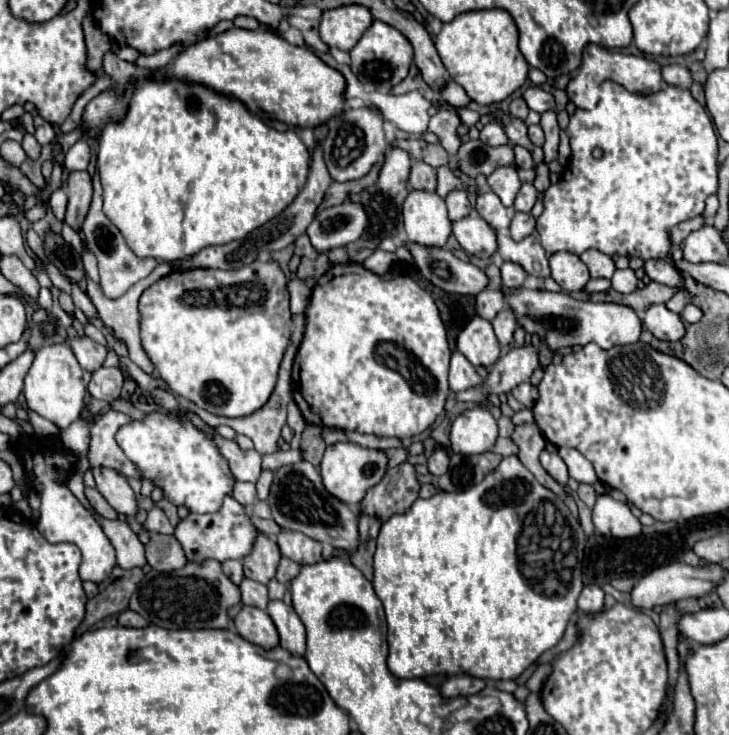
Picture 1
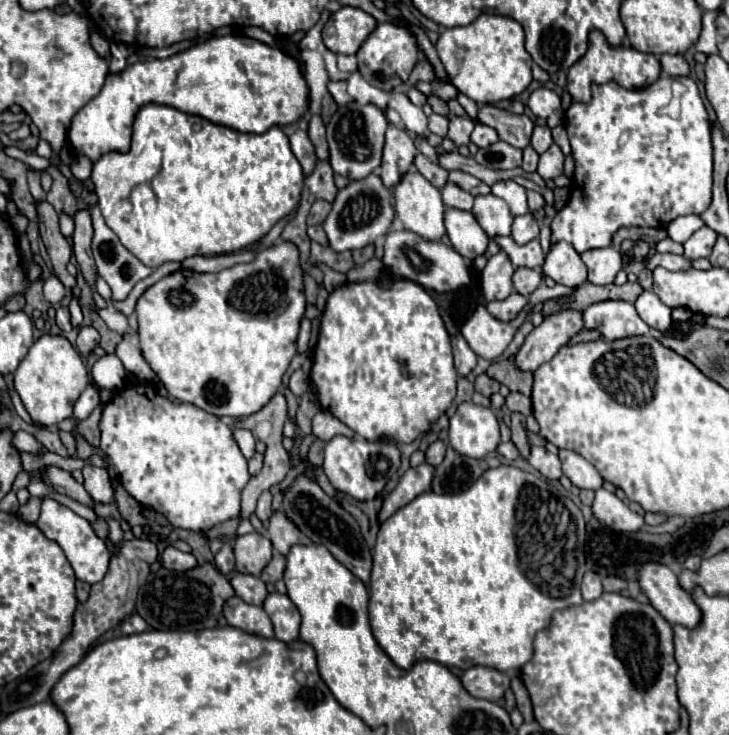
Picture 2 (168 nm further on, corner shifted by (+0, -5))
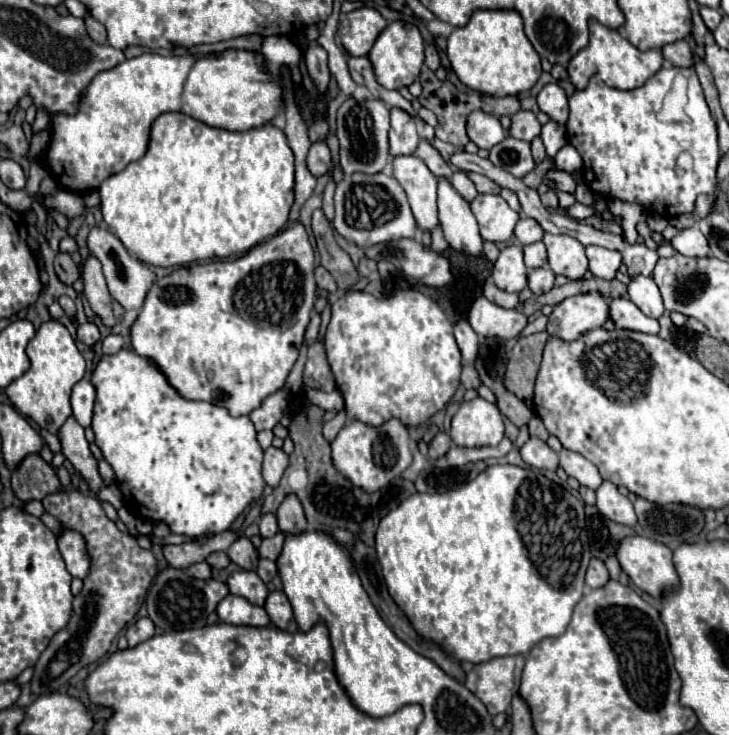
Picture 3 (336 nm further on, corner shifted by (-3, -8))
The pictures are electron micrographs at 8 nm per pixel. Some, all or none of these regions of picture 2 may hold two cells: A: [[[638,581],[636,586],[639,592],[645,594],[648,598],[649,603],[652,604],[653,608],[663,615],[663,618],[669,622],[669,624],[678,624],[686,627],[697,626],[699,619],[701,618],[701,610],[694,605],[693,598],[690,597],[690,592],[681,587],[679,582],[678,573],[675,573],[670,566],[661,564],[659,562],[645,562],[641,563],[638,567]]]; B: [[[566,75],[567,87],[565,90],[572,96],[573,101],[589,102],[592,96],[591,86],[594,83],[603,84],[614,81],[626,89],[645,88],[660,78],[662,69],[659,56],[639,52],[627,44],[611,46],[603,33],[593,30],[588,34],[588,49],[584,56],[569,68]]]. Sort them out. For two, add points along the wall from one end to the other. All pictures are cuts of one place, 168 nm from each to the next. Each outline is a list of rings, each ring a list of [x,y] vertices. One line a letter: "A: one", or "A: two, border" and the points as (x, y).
A: one
B: one

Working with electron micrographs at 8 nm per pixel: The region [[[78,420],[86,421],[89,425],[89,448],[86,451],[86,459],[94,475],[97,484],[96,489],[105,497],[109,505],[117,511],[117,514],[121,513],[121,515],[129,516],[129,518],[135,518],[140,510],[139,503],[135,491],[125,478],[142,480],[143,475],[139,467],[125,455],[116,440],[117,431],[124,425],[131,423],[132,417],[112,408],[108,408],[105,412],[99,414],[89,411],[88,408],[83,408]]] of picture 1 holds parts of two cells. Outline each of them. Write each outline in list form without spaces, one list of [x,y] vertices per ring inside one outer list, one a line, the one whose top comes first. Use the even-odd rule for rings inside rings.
[[[83,408],[78,420],[89,425],[89,448],[86,451],[90,469],[107,468],[131,479],[143,479],[139,467],[119,447],[116,434],[121,427],[131,423],[132,417],[122,411],[108,408],[99,414]]]
[[[94,468],[92,470],[96,489],[105,497],[109,505],[117,511],[117,514],[135,518],[139,513],[139,503],[135,491],[127,482],[126,477],[115,473],[112,469]]]

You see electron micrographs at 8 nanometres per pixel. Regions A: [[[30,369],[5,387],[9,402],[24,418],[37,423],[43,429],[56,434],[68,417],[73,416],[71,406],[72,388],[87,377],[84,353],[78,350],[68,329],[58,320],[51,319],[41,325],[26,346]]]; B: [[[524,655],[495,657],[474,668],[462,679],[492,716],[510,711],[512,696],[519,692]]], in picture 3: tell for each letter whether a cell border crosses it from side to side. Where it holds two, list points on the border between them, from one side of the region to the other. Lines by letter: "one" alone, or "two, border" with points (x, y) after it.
A: one
B: one

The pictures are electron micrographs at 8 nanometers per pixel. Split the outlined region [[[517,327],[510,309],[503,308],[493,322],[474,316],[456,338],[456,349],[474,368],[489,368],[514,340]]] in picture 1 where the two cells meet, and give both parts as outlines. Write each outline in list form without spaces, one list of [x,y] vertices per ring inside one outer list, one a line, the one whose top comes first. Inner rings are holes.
[[[503,308],[493,319],[491,326],[499,344],[504,348],[509,347],[509,344],[514,340],[515,328],[518,327],[517,322],[514,320],[513,312],[510,312],[510,309]]]
[[[474,316],[456,338],[456,349],[474,368],[489,368],[500,359],[504,347],[499,344],[491,322]]]

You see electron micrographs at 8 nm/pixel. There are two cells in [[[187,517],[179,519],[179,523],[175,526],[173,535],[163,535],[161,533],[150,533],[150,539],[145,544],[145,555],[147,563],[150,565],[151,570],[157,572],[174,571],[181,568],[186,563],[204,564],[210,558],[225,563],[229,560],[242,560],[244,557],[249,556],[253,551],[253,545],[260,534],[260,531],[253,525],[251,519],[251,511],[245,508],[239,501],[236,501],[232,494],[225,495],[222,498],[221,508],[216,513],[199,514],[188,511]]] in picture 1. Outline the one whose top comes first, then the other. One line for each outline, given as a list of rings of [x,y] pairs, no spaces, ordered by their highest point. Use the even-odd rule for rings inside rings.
[[[232,494],[222,498],[221,508],[216,513],[199,514],[192,511],[188,513],[187,517],[179,519],[173,531],[188,562],[204,564],[204,561],[211,558],[223,564],[229,560],[242,560],[252,553],[260,531],[253,525],[250,509],[236,501]]]
[[[150,533],[150,539],[147,544],[145,544],[145,555],[147,563],[150,565],[151,570],[157,572],[168,572],[174,571],[175,569],[181,568],[186,563],[188,563],[185,557],[185,552],[181,548],[179,541],[175,539],[174,535],[163,535],[161,533]]]

